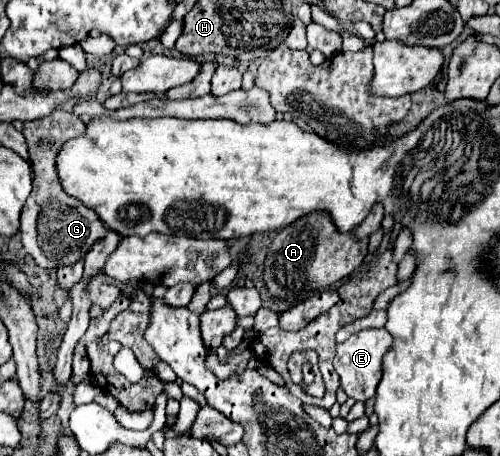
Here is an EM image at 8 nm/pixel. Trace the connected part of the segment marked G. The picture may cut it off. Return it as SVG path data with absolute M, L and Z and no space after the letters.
M60 108L50 112L46 118L26 122L22 130L34 164L34 190L28 196L26 206L22 210L20 234L26 252L34 258L34 262L40 268L70 266L78 260L84 260L86 254L90 252L90 246L94 246L94 242L106 236L106 226L98 220L94 210L86 208L80 200L68 196L62 190L60 178L54 168L54 158L58 154L58 148L66 140L82 134L82 130L86 130L84 122L72 112L64 112Z

